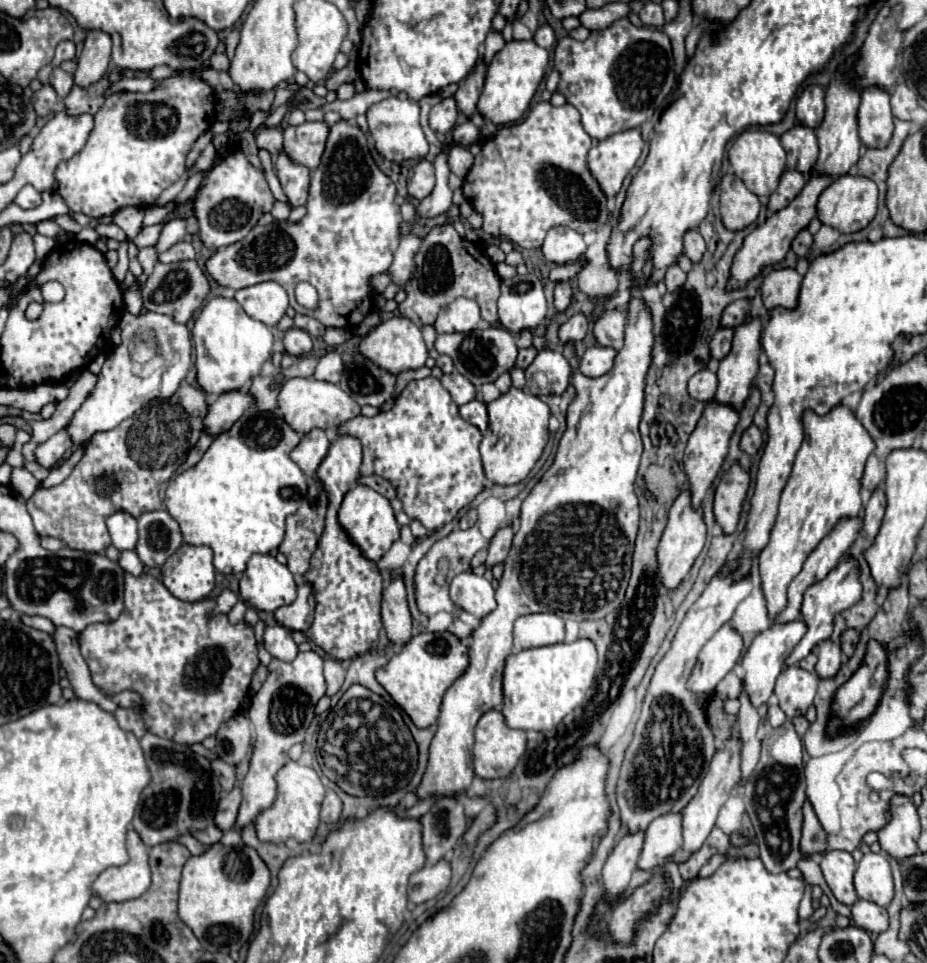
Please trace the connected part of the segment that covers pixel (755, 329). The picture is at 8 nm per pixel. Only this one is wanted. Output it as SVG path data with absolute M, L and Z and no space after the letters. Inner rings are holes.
M750 318L746 324L742 324L734 330L732 350L724 360L720 360L720 368L718 368L716 400L720 400L722 404L740 404L740 408L744 406L744 400L748 398L748 392L750 392L750 382L758 372L758 356L762 352L760 334L762 334L760 318Z

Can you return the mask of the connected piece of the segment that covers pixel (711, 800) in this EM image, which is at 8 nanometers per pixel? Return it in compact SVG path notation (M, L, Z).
M728 738L724 748L718 750L712 758L712 764L710 764L710 770L708 774L704 776L700 788L698 788L698 794L690 800L690 804L682 810L684 812L684 844L680 846L680 852L674 854L674 860L676 862L684 862L692 852L696 852L696 848L700 848L704 844L704 840L708 838L710 830L714 828L716 824L716 816L718 816L718 810L720 806L724 806L724 802L728 800L732 788L742 780L742 774L740 774L740 762L742 762L742 740L738 738Z

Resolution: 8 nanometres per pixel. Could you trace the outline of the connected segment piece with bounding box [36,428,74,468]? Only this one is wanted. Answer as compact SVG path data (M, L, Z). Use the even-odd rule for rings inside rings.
M62 428L36 448L36 462L40 462L46 468L52 468L58 460L62 460L64 452L70 448L74 448L74 442L70 440L70 434Z

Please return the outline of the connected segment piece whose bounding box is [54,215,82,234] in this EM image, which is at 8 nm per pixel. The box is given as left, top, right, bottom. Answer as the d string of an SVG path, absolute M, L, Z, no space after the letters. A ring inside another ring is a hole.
M57 216L55 217L55 222L64 230L68 232L72 232L74 234L79 233L82 230L82 226L79 225L75 220L73 220L70 216Z

